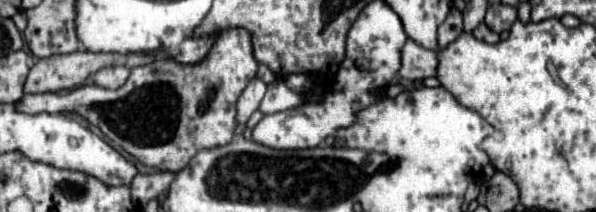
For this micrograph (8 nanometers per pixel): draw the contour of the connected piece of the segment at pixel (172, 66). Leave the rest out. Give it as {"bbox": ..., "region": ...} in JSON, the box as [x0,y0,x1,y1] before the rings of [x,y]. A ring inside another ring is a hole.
{"bbox":[19,28,257,172],"region":[[[235,28],[221,32],[207,56],[197,64],[179,64],[173,58],[161,56],[151,64],[133,68],[127,82],[115,90],[101,86],[79,86],[65,96],[55,92],[23,94],[19,110],[27,114],[77,112],[139,162],[157,170],[179,172],[199,150],[217,148],[231,142],[237,126],[237,98],[255,74],[257,62],[253,58],[251,36],[247,30]],[[181,124],[191,126],[181,134]]]}

